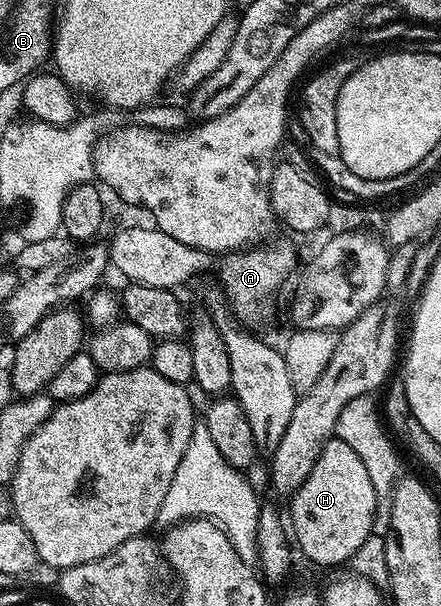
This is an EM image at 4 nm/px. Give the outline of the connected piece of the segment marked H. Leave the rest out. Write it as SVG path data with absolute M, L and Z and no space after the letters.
M336 436L326 442L319 460L315 460L315 468L311 468L311 476L303 480L290 502L293 503L287 518L296 549L300 557L302 554L317 566L341 566L344 562L346 565L363 548L363 540L374 533L373 521L379 515L379 499L363 460Z

